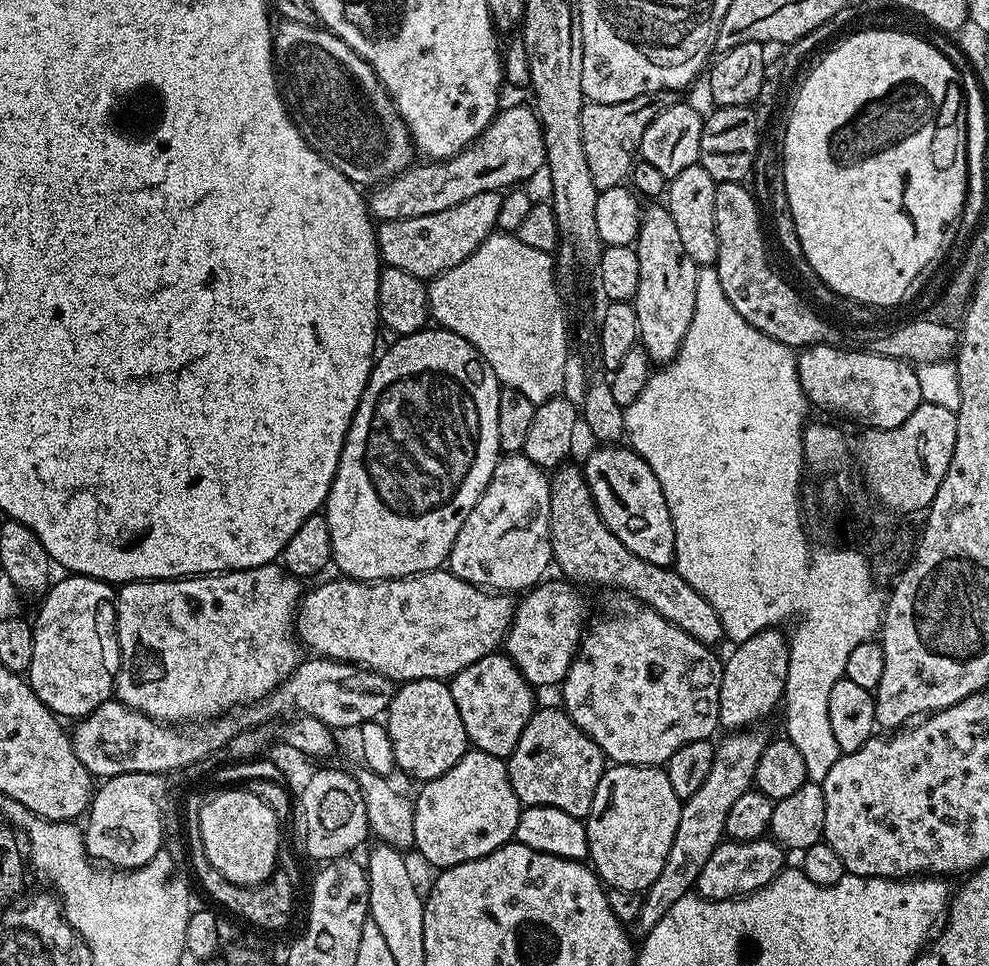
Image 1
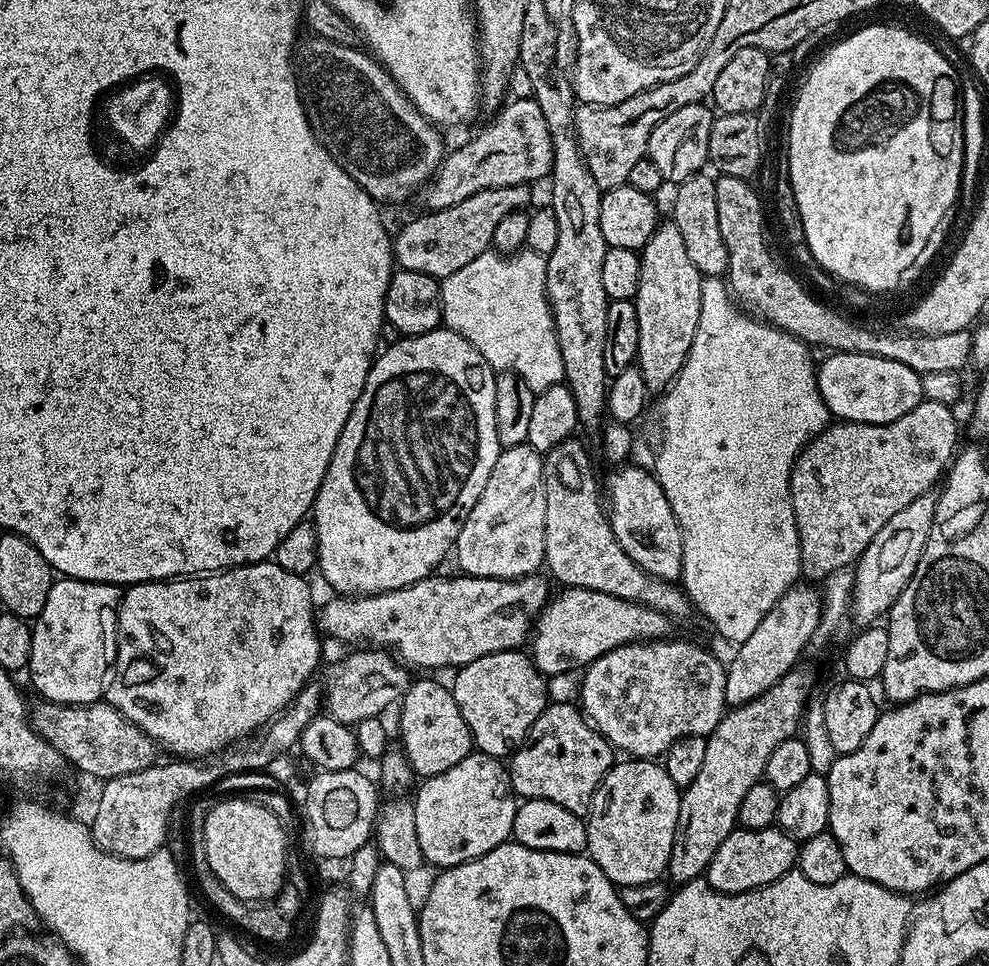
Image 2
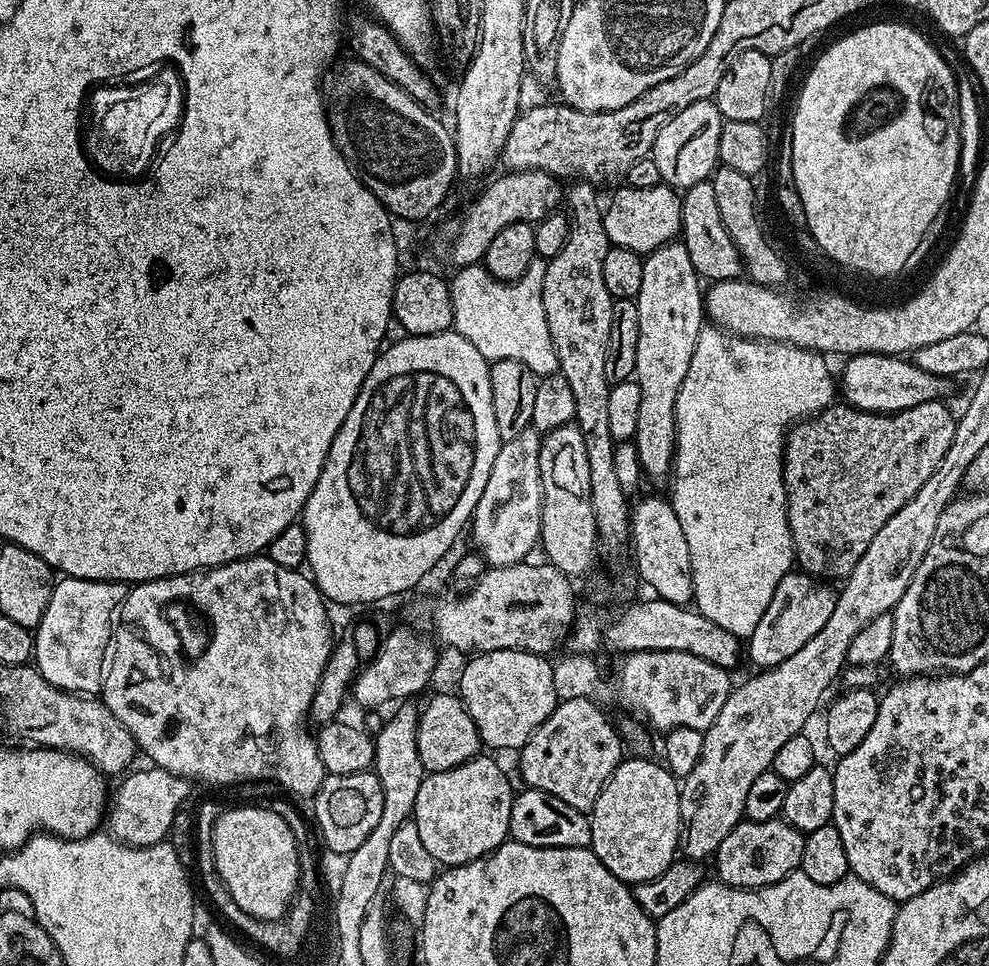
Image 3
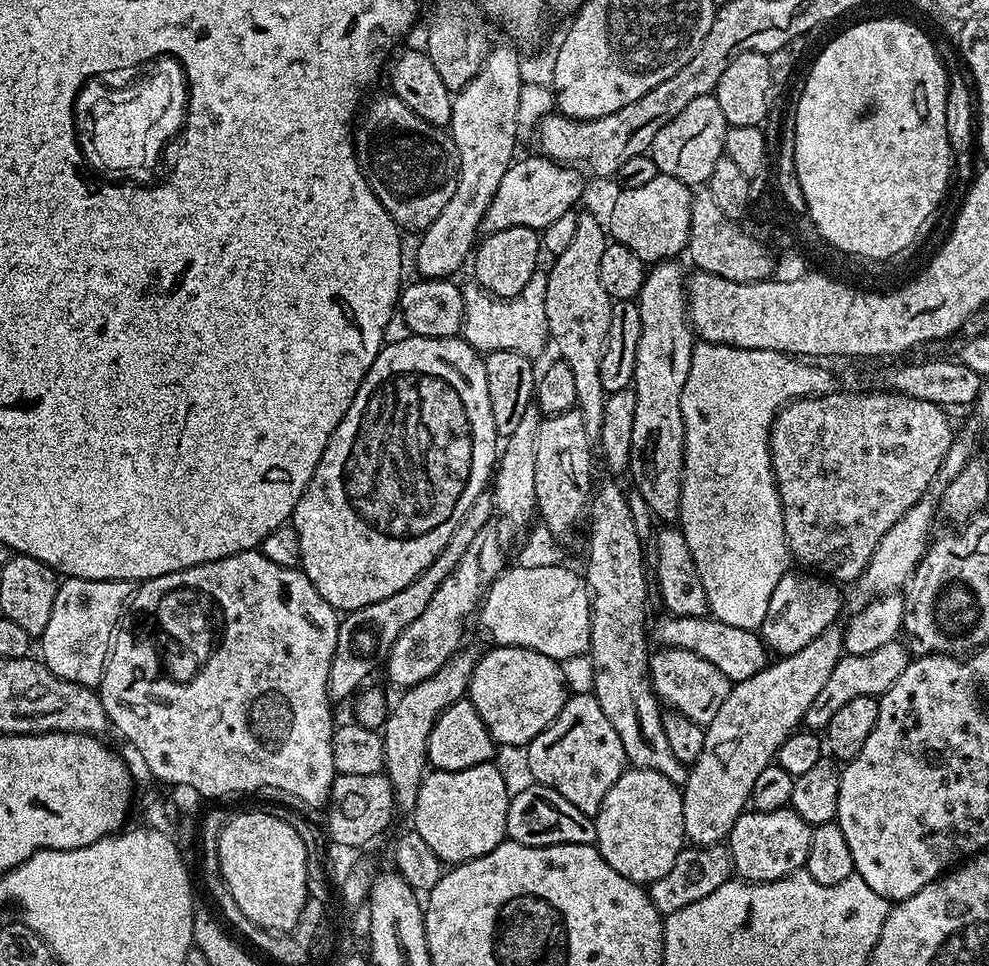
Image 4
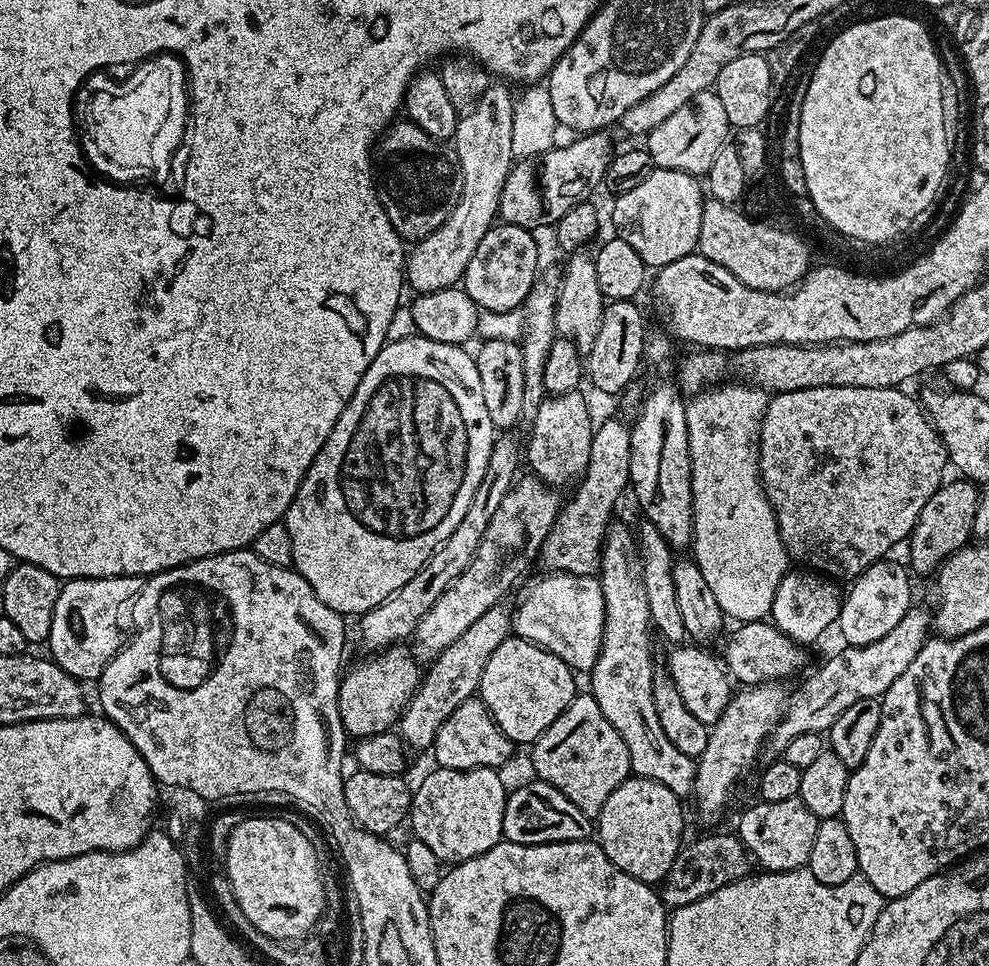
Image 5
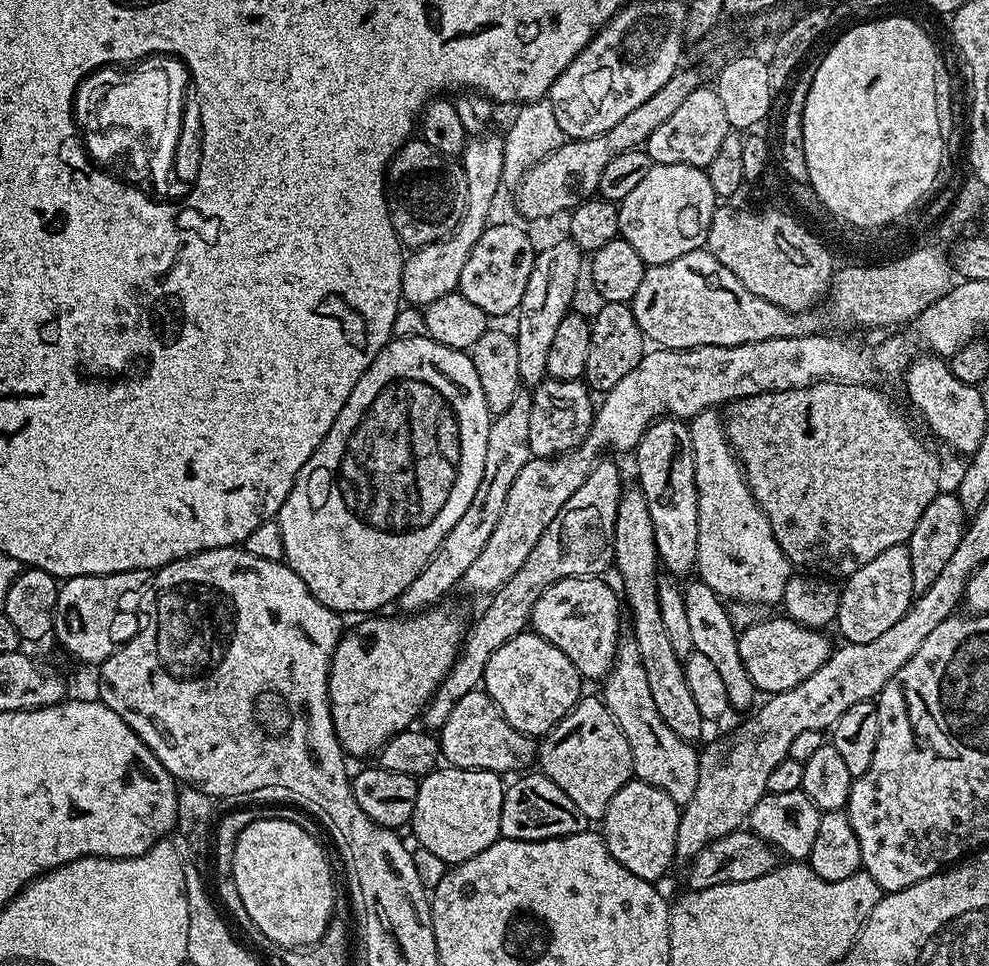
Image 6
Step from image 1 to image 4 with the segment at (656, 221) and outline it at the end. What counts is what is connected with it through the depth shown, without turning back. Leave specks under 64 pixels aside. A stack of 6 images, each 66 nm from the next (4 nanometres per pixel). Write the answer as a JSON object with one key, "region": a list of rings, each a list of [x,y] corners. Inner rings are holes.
{"region":[[[656,262],[647,269],[644,277],[644,285],[638,297],[640,306],[640,321],[642,322],[642,330],[638,338],[638,354],[636,355],[636,365],[634,366],[634,374],[632,375],[631,387],[636,394],[634,402],[634,434],[630,438],[630,458],[628,459],[628,472],[632,476],[631,487],[638,494],[642,494],[642,498],[646,500],[646,506],[652,512],[653,517],[660,522],[672,522],[679,517],[680,514],[680,487],[684,481],[684,423],[682,422],[682,390],[686,386],[686,378],[690,374],[690,366],[692,365],[692,350],[694,347],[694,329],[690,323],[690,305],[686,299],[686,272],[676,265],[676,262]]]}

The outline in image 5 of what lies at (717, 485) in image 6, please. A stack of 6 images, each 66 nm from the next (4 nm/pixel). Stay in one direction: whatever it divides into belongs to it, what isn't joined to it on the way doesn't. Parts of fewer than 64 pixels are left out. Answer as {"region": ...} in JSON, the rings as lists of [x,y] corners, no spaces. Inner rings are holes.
{"region":[[[743,382],[728,383],[693,395],[686,404],[692,467],[690,548],[696,551],[695,562],[725,617],[747,622],[763,620],[771,613],[778,584],[790,571],[790,557],[760,483],[757,433],[769,397]]]}

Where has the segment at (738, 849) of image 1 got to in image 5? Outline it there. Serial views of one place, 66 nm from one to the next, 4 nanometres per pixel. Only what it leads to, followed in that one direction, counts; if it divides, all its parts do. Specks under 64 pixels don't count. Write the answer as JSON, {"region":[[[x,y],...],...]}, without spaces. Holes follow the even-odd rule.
{"region":[[[799,796],[785,798],[782,802],[760,800],[755,803],[741,814],[738,829],[740,841],[744,843],[749,857],[766,872],[789,872],[805,867],[810,850],[814,850],[814,837],[818,835],[821,822],[818,817]]]}

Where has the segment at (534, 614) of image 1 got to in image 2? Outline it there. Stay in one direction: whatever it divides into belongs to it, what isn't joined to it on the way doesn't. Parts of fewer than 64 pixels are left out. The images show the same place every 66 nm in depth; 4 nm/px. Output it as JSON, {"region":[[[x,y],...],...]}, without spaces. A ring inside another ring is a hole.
{"region":[[[565,588],[559,589],[560,593],[553,595],[549,599],[548,605],[539,609],[534,621],[534,627],[530,632],[530,655],[536,669],[545,678],[552,676],[564,676],[567,672],[583,670],[588,665],[593,664],[602,654],[614,650],[623,644],[638,644],[641,642],[651,642],[662,640],[669,635],[668,632],[674,628],[673,621],[669,620],[666,614],[662,614],[653,608],[647,608],[645,604],[636,604],[633,600],[623,600],[614,598],[610,594],[602,594],[598,590],[586,590],[585,588]]]}

